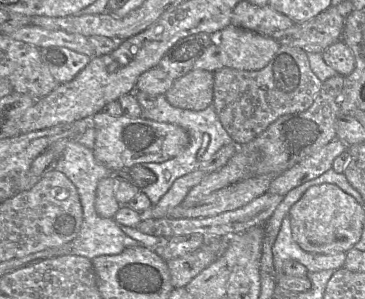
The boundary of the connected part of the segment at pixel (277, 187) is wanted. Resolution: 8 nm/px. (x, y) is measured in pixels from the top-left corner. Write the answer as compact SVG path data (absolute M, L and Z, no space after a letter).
M336 138L272 180L268 192L285 196L290 190L313 180L333 167L334 160L348 150L347 144Z

